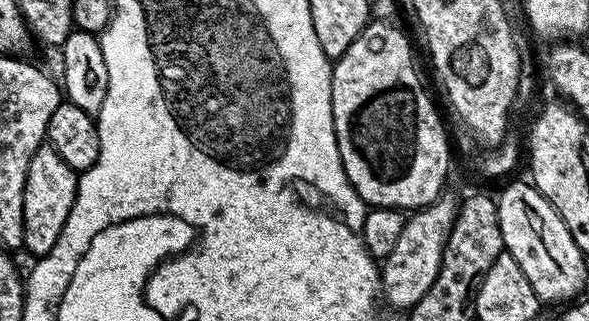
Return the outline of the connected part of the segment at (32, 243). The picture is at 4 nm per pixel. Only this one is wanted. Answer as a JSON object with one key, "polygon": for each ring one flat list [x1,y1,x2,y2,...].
{"polygon":[[42,144,35,156,31,156,23,188,25,231,21,241,24,249,29,249,33,256,46,254,55,248,55,240,59,240,59,232,63,232,63,224,67,224,67,216,71,216,71,208,77,199,78,177,78,171,71,169,67,160,63,160,63,156,59,156,53,146]]}

